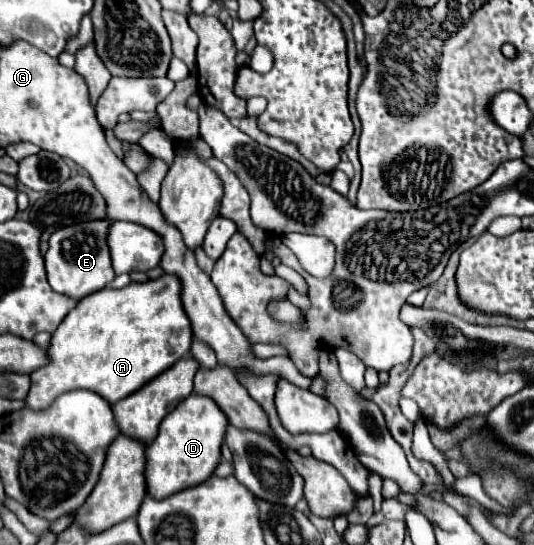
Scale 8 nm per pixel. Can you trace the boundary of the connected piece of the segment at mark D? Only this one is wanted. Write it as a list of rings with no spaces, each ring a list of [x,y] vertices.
[[[190,394],[190,398],[182,400],[164,420],[158,432],[158,438],[146,446],[146,484],[148,494],[152,498],[168,498],[184,488],[198,486],[220,464],[220,448],[228,430],[228,418],[220,410],[220,406],[200,394]]]

